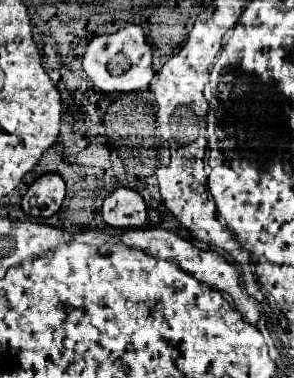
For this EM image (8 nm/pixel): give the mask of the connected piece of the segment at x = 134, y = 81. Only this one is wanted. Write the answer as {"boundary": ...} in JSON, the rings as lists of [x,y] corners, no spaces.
{"boundary":[[[129,24],[117,34],[111,36],[95,36],[87,52],[83,56],[83,70],[85,74],[93,80],[93,84],[103,90],[103,92],[139,92],[149,86],[153,78],[153,68],[151,68],[151,46],[145,42],[145,34],[141,26]]]}

